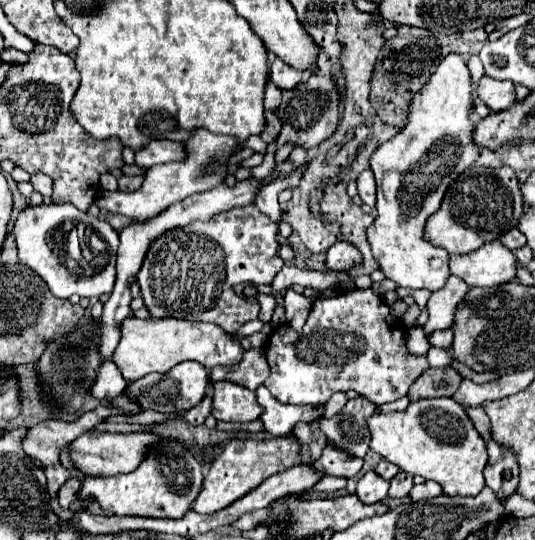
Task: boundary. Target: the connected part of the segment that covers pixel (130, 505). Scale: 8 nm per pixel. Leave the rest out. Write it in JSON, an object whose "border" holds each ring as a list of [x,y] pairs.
{"border":[[[168,437],[168,439],[160,439],[156,447],[152,447],[146,457],[142,459],[142,463],[138,465],[136,471],[132,473],[124,473],[124,475],[114,475],[114,477],[86,477],[82,483],[82,491],[80,497],[88,497],[94,495],[96,501],[100,503],[100,507],[110,513],[110,515],[138,515],[138,517],[162,517],[162,519],[180,519],[184,517],[184,513],[192,507],[192,501],[196,499],[196,495],[200,493],[202,487],[202,463],[196,459],[196,455],[178,439]]]}

